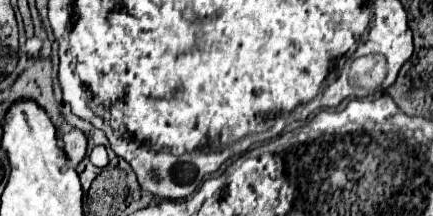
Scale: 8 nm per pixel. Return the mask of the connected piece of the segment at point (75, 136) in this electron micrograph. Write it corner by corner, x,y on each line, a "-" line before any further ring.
71,129
69,133
65,133
63,135
63,149
65,149
65,155
67,155
71,167
77,167
79,161
87,153
87,137
85,137
85,133
79,131
79,129

